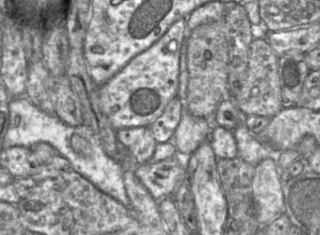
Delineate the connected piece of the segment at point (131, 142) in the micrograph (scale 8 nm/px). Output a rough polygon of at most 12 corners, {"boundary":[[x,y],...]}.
{"boundary":[[148,126],[118,129],[117,139],[138,164],[157,145]]}

